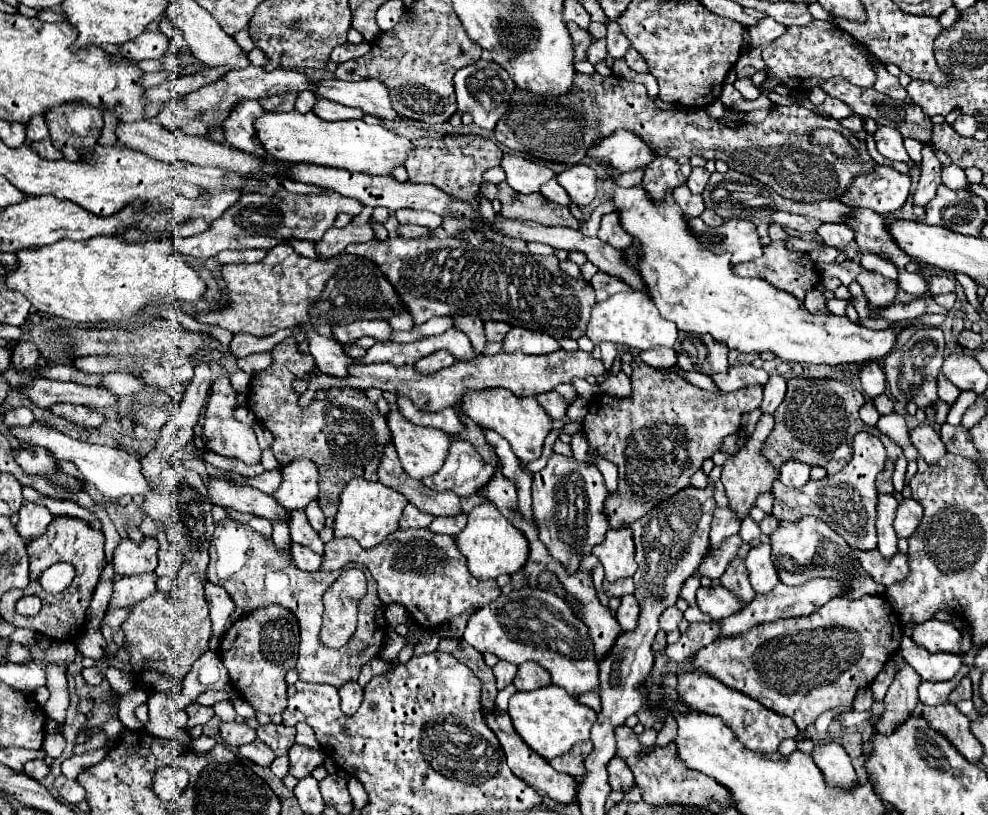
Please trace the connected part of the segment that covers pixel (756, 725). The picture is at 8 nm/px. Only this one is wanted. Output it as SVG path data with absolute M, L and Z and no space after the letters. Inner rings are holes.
M681 672L681 674L677 674L677 680L679 680L679 684L677 684L679 698L689 708L703 712L703 714L723 718L723 722L733 730L733 734L739 738L739 742L753 752L773 754L779 750L779 744L783 740L797 738L797 734L799 734L799 730L797 730L795 722L791 722L791 718L779 716L779 714L767 710L765 706L761 706L759 702L751 700L745 694L727 690L727 686L723 686L719 680L703 674L703 672Z

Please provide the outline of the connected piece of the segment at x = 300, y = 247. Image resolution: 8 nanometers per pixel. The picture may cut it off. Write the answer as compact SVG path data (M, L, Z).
M291 238L289 241L289 244L293 246L294 250L301 254L302 256L316 259L317 253L315 250L315 243L308 241L308 240L297 240L294 238Z

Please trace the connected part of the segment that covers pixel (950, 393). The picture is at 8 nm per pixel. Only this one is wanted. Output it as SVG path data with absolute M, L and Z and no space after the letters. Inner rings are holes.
M939 374L939 398L943 400L943 402L947 402L947 404L953 404L955 400L957 400L957 396L959 396L959 388L957 386L953 386L949 380L945 380L943 378L943 374Z

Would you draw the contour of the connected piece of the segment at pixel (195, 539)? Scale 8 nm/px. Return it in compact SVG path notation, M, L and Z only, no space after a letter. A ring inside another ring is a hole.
M155 454L141 460L143 474L151 480L153 492L145 494L143 510L153 520L165 526L169 542L183 558L183 566L175 578L175 588L169 594L155 592L143 602L133 606L131 616L123 622L125 642L131 650L131 666L135 672L155 670L161 674L171 674L183 680L191 670L191 664L209 650L211 620L209 608L203 596L205 570L209 564L209 542L213 536L213 502L207 498L207 488L201 476L185 466L175 466L169 462L157 462Z

